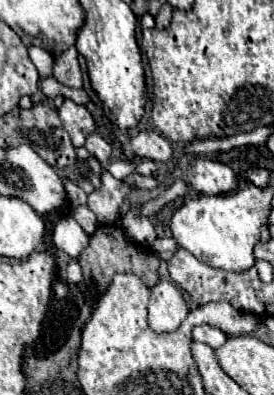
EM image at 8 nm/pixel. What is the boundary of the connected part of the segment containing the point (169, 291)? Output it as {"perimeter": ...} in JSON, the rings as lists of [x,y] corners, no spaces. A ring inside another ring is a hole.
{"perimeter":[[[159,282],[151,288],[149,326],[155,332],[173,332],[187,318],[187,304],[173,282]]]}

